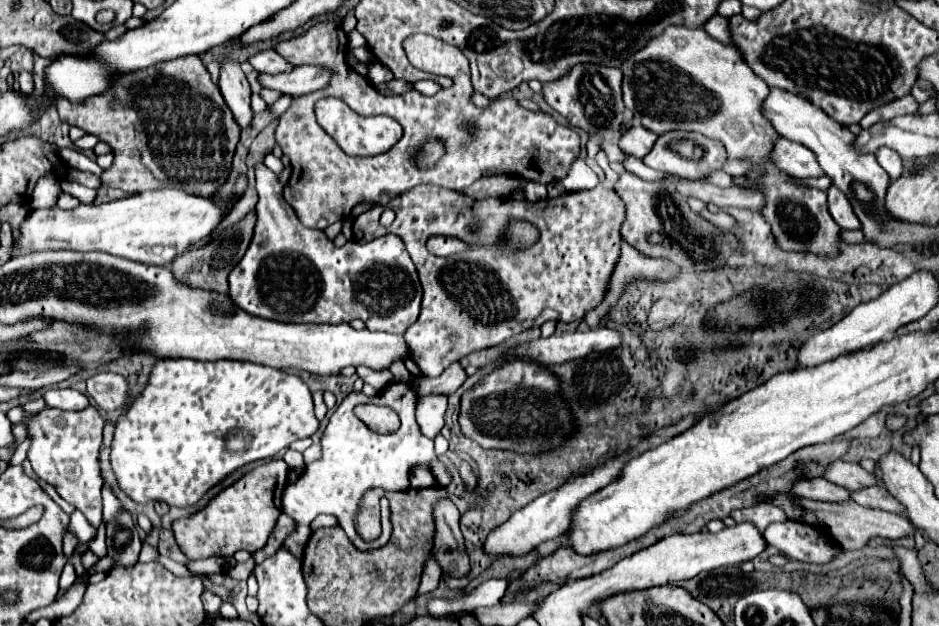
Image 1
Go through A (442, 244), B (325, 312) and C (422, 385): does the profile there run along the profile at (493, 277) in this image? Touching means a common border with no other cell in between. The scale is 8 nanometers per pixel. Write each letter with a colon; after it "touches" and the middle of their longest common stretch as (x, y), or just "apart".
A: touches (446, 236)
B: touches (413, 265)
C: touches (441, 372)

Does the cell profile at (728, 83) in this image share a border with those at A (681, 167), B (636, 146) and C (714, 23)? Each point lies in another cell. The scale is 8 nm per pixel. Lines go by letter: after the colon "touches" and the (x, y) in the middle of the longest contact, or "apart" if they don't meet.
A: touches (700, 134)
B: touches (646, 128)
C: touches (714, 37)

